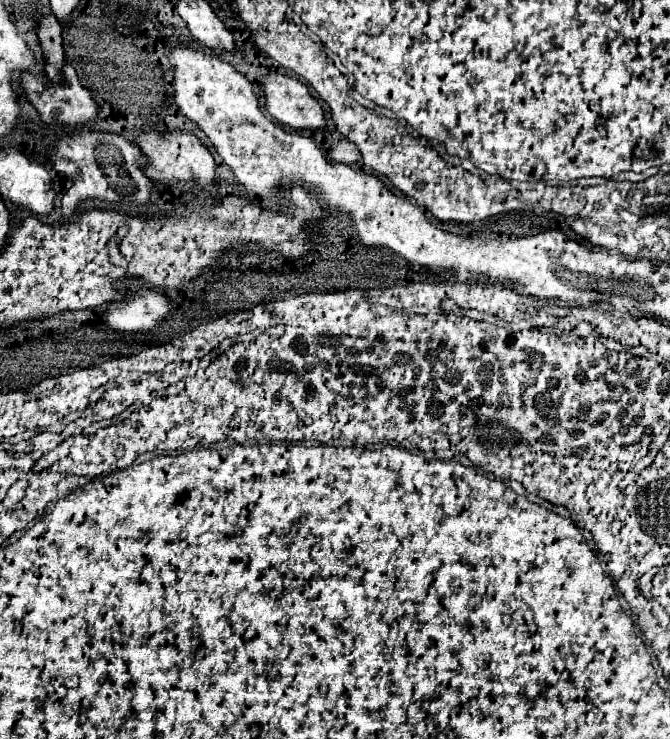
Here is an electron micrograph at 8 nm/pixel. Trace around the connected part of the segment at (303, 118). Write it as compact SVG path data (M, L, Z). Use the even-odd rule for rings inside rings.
M266 76L262 80L268 114L294 130L318 130L326 126L326 116L318 100L296 78Z

